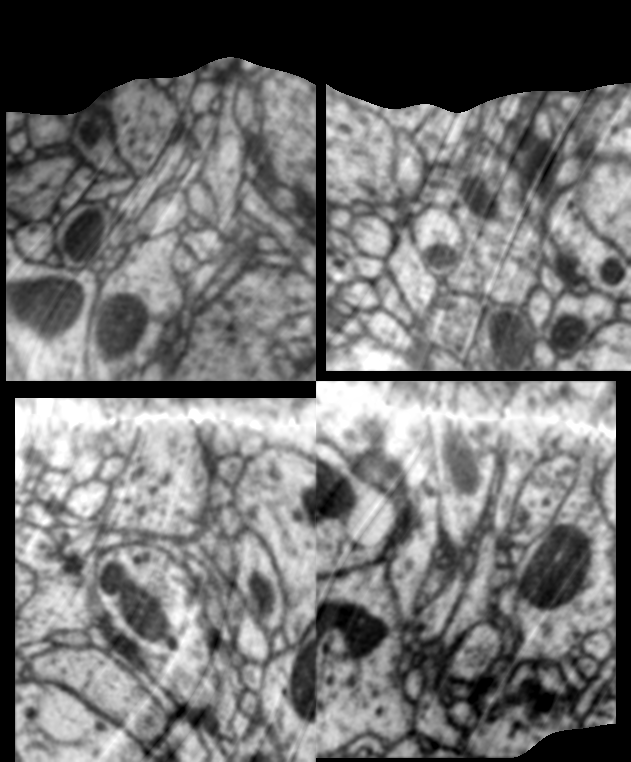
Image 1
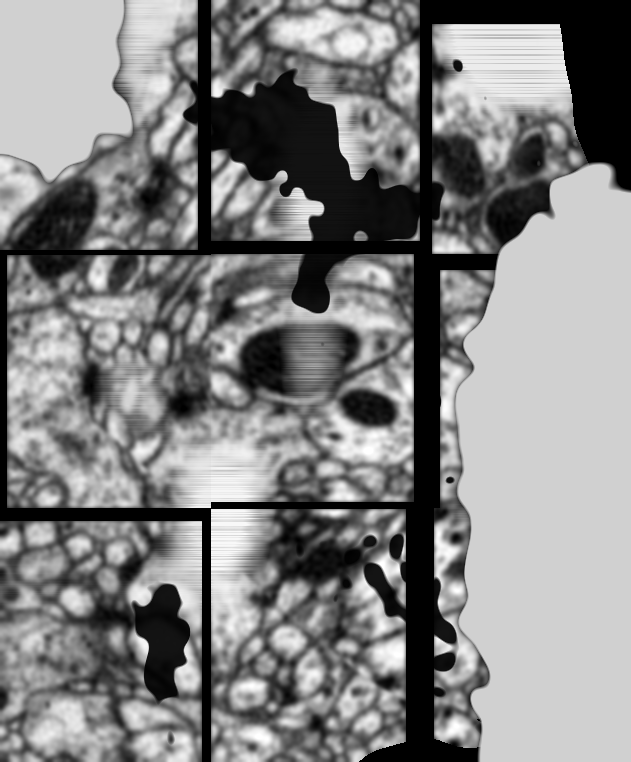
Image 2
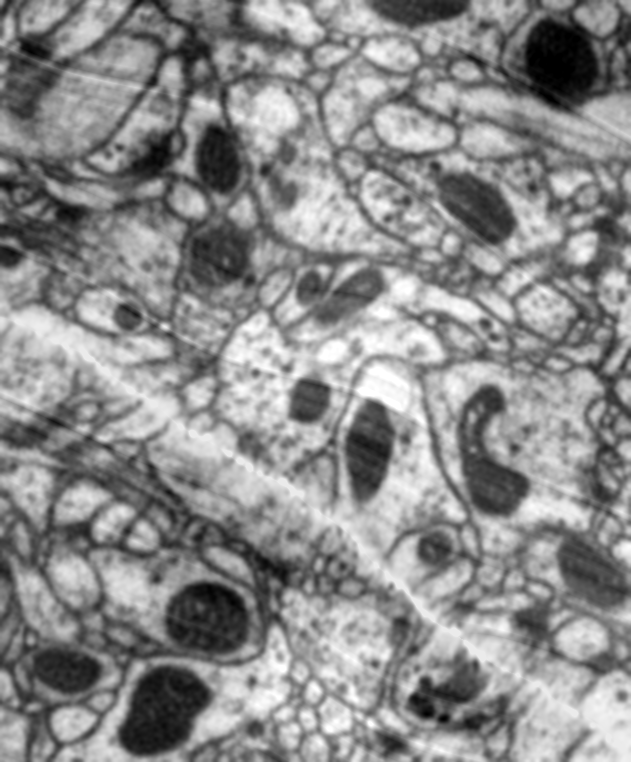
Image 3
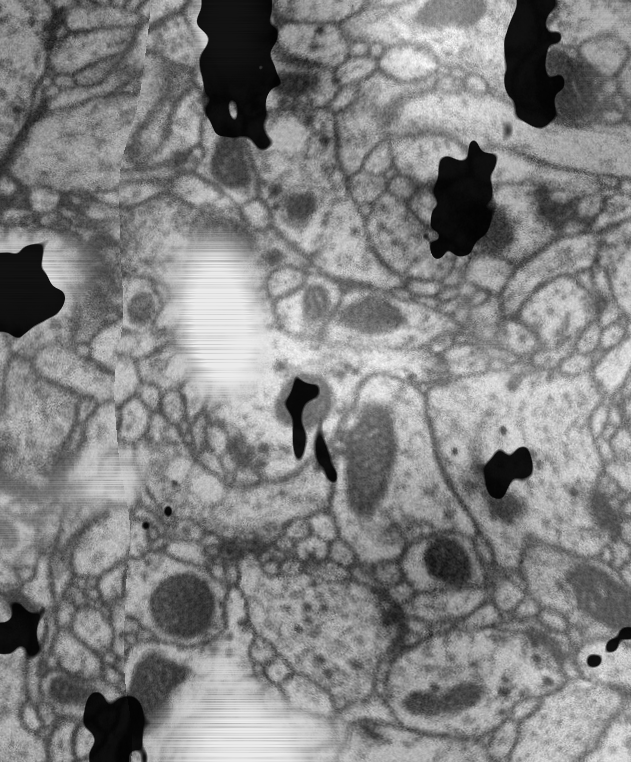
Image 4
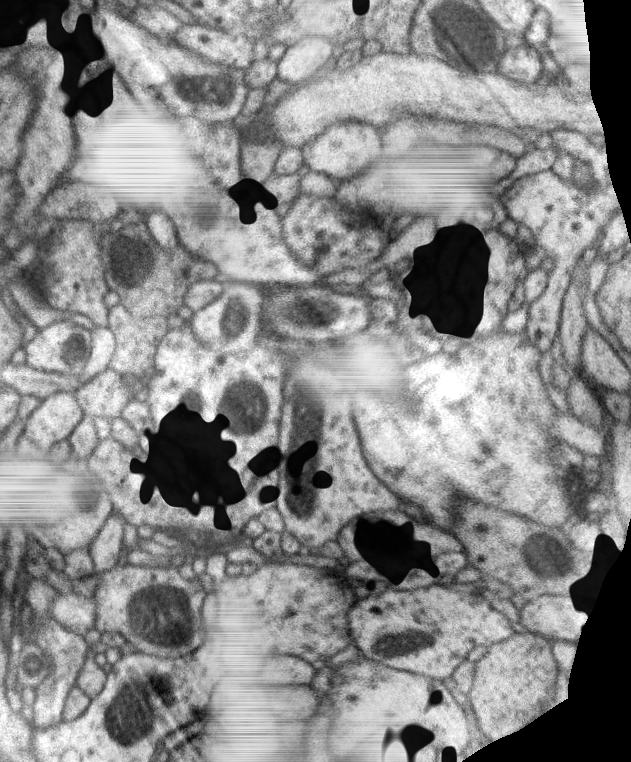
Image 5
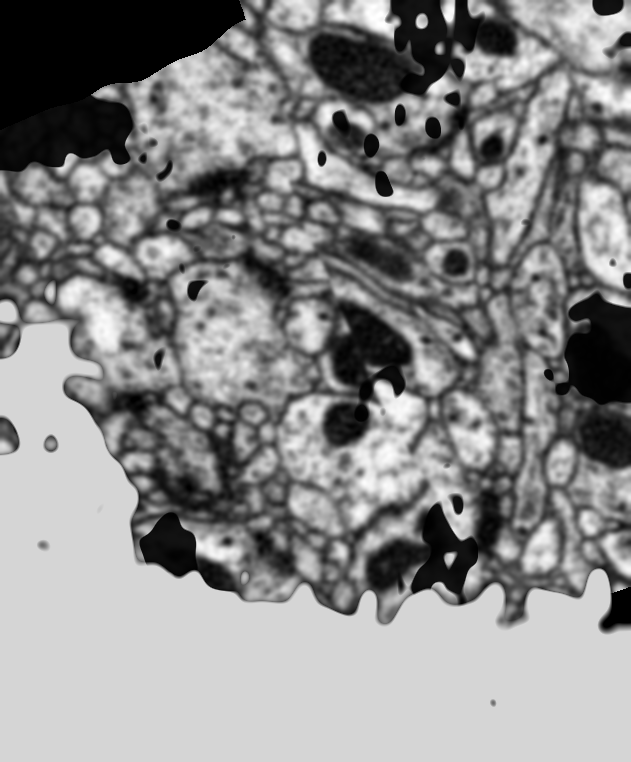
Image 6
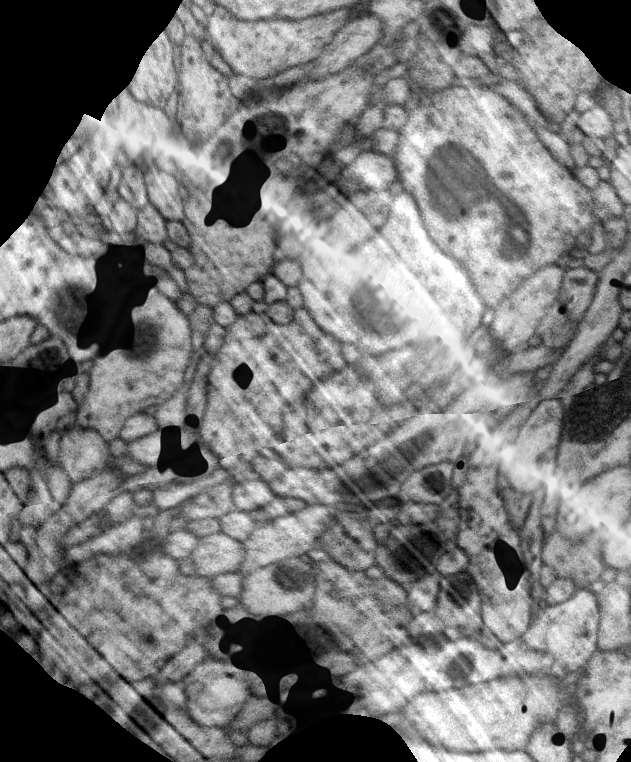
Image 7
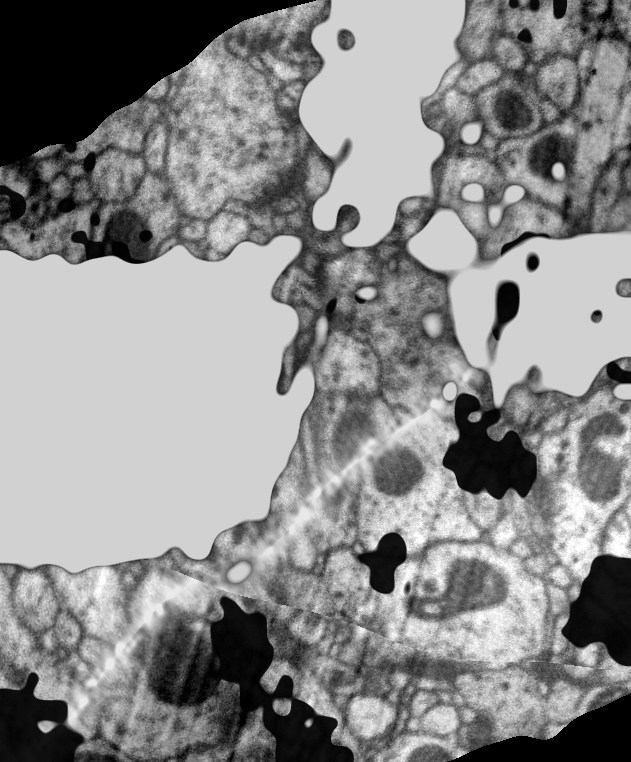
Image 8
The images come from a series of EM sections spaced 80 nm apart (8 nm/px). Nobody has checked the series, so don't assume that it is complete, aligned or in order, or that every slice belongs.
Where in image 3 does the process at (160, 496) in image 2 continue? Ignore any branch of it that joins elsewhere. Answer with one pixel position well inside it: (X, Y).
(109, 530)

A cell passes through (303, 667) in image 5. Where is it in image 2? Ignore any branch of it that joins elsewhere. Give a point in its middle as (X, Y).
(311, 674)

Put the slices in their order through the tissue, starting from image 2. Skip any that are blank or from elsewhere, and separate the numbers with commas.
2, 6, 8, 7, 1, 3, 4, 5

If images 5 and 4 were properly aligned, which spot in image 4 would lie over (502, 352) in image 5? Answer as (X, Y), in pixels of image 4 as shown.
(558, 393)

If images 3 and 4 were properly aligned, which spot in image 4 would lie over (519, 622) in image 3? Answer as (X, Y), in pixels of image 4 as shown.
(538, 637)

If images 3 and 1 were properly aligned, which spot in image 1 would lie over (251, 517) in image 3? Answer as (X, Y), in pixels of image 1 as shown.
(219, 338)

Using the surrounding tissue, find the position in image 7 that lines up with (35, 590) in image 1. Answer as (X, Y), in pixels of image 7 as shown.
(176, 87)

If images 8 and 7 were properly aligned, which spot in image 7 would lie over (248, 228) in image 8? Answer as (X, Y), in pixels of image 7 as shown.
(206, 537)

